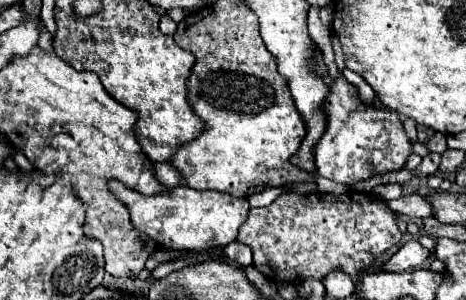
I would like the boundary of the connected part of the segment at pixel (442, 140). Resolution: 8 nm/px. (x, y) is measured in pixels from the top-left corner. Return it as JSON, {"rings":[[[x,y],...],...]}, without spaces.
{"rings":[[[435,133],[425,144],[430,152],[443,154],[447,149],[447,136],[442,133]]]}

